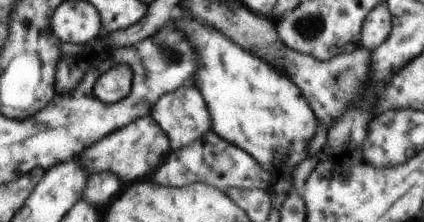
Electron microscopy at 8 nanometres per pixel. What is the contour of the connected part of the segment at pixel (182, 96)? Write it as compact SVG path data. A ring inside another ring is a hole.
M187 87L160 97L152 107L154 121L170 139L172 149L182 149L210 131L210 115L198 89Z

